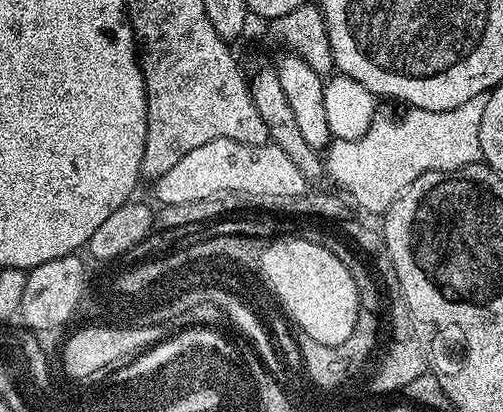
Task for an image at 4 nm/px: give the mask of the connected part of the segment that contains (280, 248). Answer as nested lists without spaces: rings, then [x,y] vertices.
[[[289,236],[286,240],[273,238],[266,243],[265,258],[261,265],[265,267],[259,276],[260,282],[269,287],[269,292],[281,303],[281,308],[298,324],[300,331],[324,346],[339,346],[355,330],[357,312],[362,308],[360,294],[351,271],[332,252],[316,244],[312,238]]]

